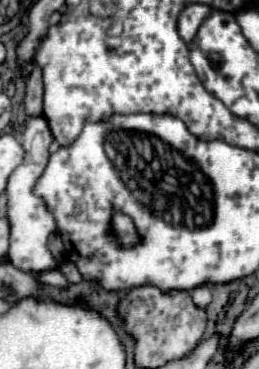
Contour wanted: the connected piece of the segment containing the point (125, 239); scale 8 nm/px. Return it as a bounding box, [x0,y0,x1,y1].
[109,212,141,246]

